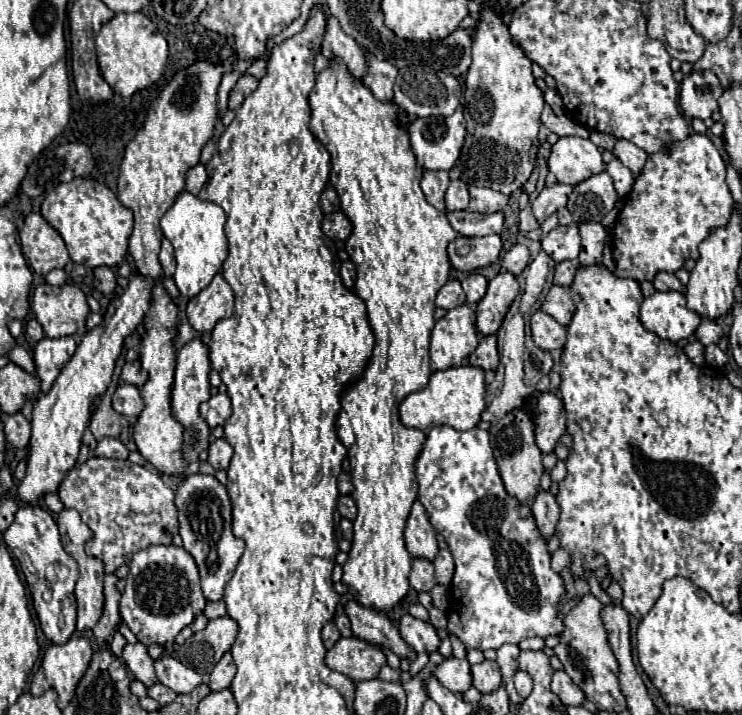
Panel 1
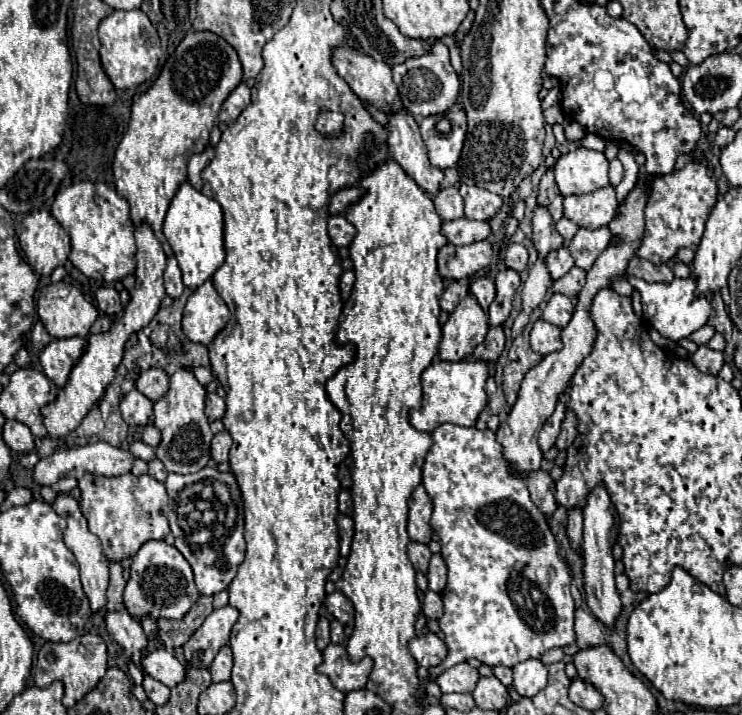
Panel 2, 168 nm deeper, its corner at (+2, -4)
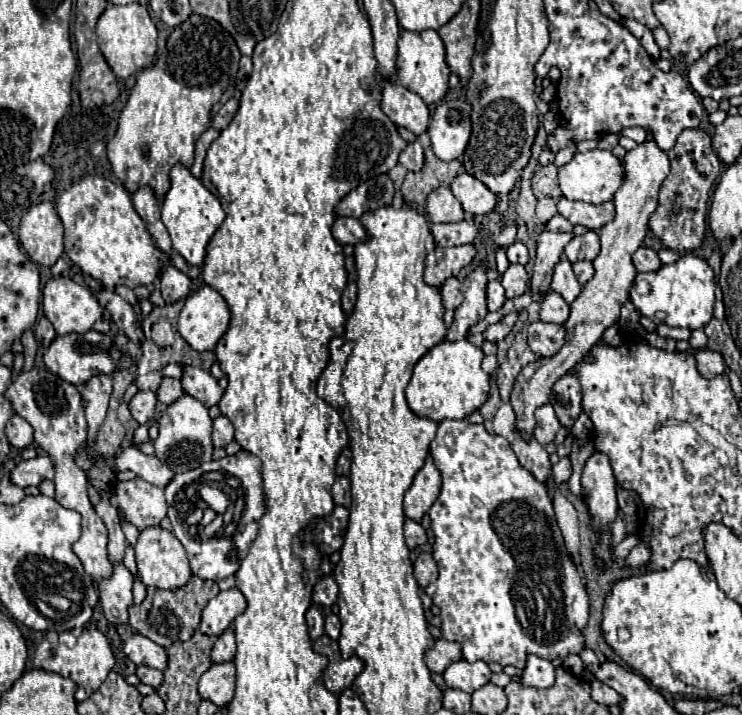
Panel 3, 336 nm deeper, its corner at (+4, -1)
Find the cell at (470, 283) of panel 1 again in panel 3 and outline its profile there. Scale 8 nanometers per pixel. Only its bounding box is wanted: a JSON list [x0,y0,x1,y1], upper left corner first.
[487,278,505,312]

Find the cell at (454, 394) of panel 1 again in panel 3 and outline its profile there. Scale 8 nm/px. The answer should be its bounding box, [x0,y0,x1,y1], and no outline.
[405,340,489,422]

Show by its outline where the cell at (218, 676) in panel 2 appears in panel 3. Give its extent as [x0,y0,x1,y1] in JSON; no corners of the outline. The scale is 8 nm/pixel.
[211,628,235,664]

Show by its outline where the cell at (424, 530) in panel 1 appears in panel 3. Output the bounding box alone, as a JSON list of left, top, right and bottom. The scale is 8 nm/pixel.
[405,458,439,522]

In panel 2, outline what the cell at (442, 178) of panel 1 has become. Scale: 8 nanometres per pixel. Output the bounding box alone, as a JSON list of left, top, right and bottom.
[389,113,443,195]

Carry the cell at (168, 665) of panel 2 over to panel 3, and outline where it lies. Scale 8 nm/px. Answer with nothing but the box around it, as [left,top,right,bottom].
[125,634,167,670]

